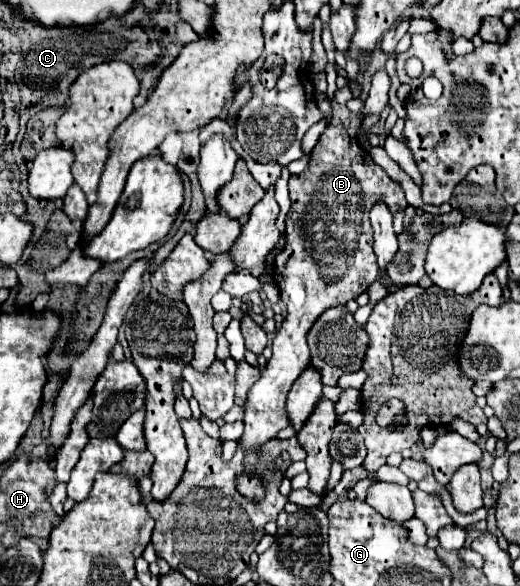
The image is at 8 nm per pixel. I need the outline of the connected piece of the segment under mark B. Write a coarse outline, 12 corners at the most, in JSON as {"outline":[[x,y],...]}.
{"outline":[[332,97],[308,169],[288,181],[274,281],[288,315],[248,391],[244,465],[290,427],[306,335],[378,277],[370,207],[404,191]]}

